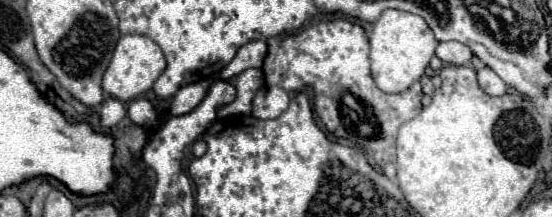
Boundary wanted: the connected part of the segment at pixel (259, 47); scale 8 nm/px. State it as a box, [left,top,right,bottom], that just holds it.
[219,41,267,81]

